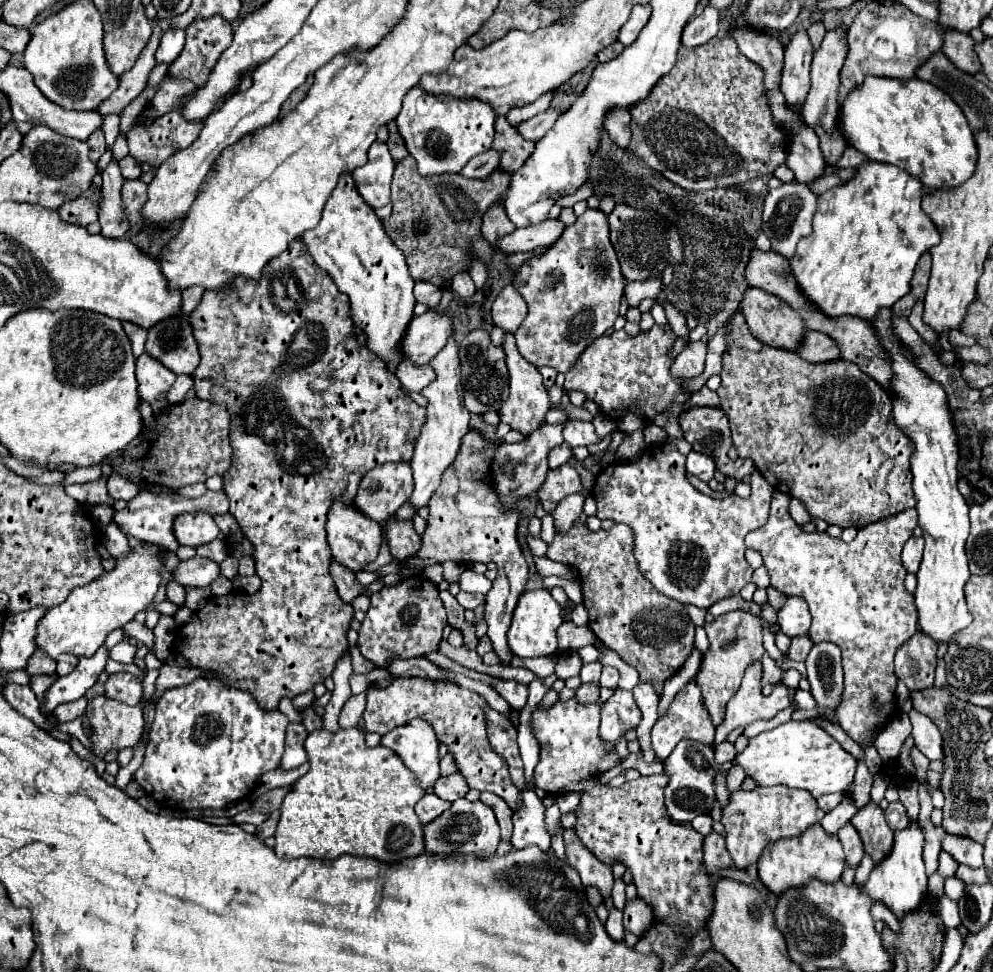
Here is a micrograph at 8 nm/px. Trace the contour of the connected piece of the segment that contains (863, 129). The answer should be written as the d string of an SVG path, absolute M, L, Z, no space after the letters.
M868 76L860 88L852 90L846 96L840 110L840 130L842 134L846 134L846 142L866 154L870 160L898 166L910 172L910 176L916 176L922 186L930 190L950 190L954 186L960 186L976 170L976 142L962 110L946 92L918 78L894 80Z

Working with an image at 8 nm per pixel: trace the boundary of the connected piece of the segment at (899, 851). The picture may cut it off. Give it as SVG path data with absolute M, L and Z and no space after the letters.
M910 822L908 828L896 832L892 852L878 866L874 866L868 882L860 888L872 900L884 904L898 920L902 920L906 912L910 914L912 910L916 910L920 902L926 898L926 872L922 862L922 848L924 848L924 834L918 822Z

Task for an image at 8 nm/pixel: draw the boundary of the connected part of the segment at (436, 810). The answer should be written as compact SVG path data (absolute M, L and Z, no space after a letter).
M424 794L424 798L418 800L418 804L416 804L416 816L420 818L422 824L428 824L434 818L438 818L442 812L446 812L448 808L450 808L450 802L440 800L434 794Z

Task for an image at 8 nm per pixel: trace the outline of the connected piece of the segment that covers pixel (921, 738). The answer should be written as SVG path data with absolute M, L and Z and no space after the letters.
M910 710L908 712L910 722L912 722L912 736L916 740L916 748L928 758L928 760L944 760L944 750L942 750L942 738L938 728L930 718L924 714Z

